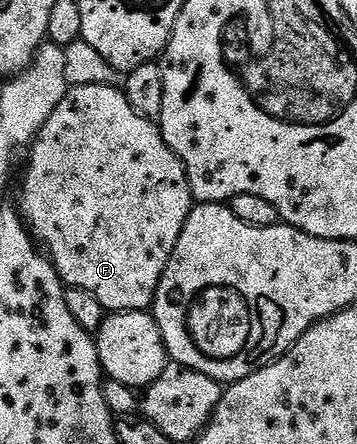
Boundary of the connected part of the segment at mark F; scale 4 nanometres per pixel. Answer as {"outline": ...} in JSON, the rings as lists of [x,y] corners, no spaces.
{"outline":[[[116,85],[75,86],[65,94],[63,103],[59,103],[59,107],[51,115],[51,119],[47,119],[45,126],[37,132],[28,153],[29,166],[25,169],[25,182],[21,185],[19,212],[25,218],[29,232],[40,242],[49,260],[57,268],[62,282],[74,289],[91,291],[91,295],[95,295],[95,299],[99,299],[99,303],[103,303],[103,307],[109,313],[148,310],[152,306],[159,283],[163,279],[163,271],[175,251],[175,243],[179,243],[179,235],[195,204],[193,192],[189,190],[185,165],[163,139],[158,122],[139,115],[135,111],[135,107],[131,107],[131,103],[127,103],[124,92]]]}

